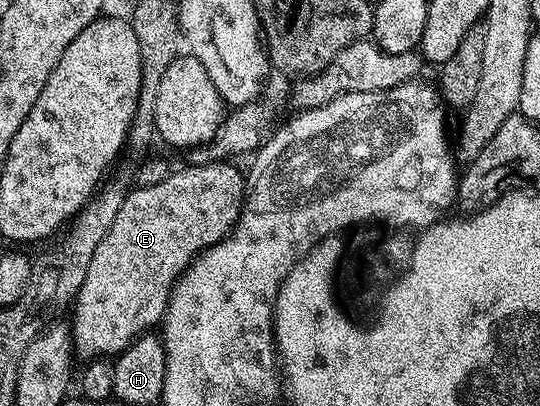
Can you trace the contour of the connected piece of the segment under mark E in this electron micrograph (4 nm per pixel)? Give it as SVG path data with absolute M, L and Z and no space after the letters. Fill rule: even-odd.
M229 160L185 164L182 170L174 169L167 176L167 180L162 180L159 184L137 186L126 193L125 199L123 200L123 208L119 208L119 216L115 216L115 224L111 224L107 236L103 236L103 240L99 240L99 248L95 248L95 256L91 256L91 264L87 267L87 276L83 276L83 284L79 288L76 299L71 306L71 314L73 310L71 341L78 359L105 360L110 356L122 354L137 338L141 337L141 335L146 332L152 331L154 327L164 319L171 288L177 285L181 275L189 269L193 259L196 258L202 250L208 250L210 246L222 241L237 224L237 217L241 215L241 203L245 201L246 175L242 173L242 171L240 174L240 172L232 166L233 164L234 163Z

